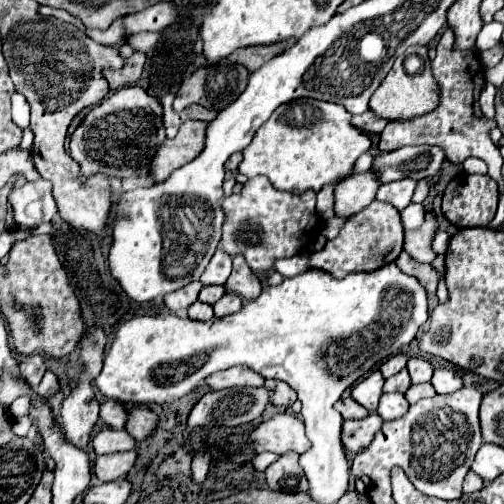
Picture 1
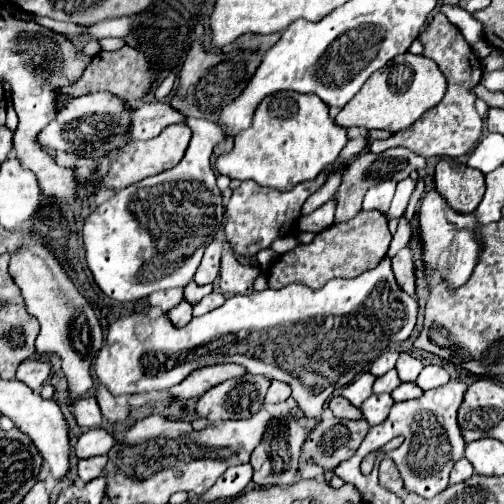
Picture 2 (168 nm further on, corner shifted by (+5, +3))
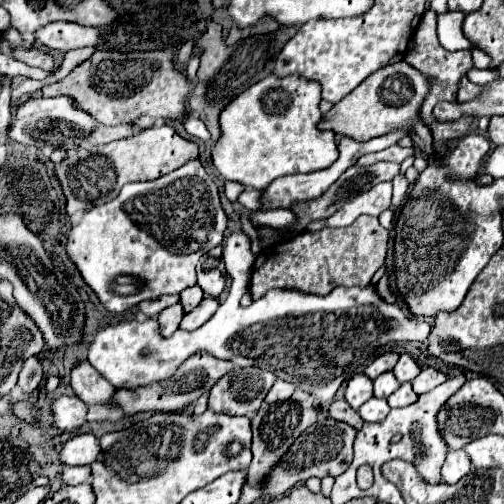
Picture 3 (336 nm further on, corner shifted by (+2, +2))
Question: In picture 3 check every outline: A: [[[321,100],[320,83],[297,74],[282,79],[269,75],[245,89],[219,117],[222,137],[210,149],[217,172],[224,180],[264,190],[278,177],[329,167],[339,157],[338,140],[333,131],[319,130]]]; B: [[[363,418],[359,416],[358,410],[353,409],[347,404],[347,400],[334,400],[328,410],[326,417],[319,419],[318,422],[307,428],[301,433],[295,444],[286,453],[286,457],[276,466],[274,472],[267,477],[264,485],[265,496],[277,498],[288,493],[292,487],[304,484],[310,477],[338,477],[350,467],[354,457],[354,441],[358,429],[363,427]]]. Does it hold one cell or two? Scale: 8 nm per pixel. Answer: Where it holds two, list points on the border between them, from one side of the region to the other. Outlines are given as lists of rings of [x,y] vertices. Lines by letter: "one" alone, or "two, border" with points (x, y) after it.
A: one
B: two, border (328, 415), (337, 420), (343, 420), (357, 429)

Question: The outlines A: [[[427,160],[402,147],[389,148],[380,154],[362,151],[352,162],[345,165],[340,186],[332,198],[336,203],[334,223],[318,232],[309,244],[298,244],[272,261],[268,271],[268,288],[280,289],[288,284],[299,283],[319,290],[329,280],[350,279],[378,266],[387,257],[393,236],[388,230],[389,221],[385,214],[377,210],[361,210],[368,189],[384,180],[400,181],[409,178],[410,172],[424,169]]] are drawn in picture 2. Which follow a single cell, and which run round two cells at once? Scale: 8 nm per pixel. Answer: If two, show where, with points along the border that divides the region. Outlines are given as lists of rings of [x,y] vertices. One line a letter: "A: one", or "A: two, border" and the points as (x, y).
A: two, border (361, 211), (358, 211), (346, 221), (334, 223)

